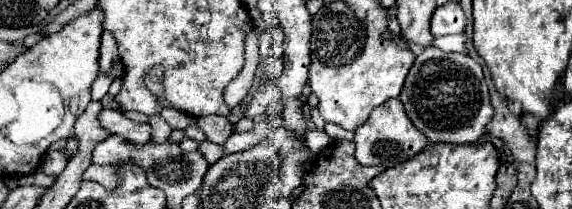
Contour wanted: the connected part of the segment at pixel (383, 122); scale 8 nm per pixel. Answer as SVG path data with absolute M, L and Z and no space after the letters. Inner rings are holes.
M391 98L387 102L383 102L381 106L373 108L369 120L359 126L355 130L355 158L363 164L363 166L385 166L385 168L393 168L401 162L407 162L411 158L415 158L421 150L427 148L427 138L425 134L421 134L413 122L409 122L409 116L405 114L399 98Z

